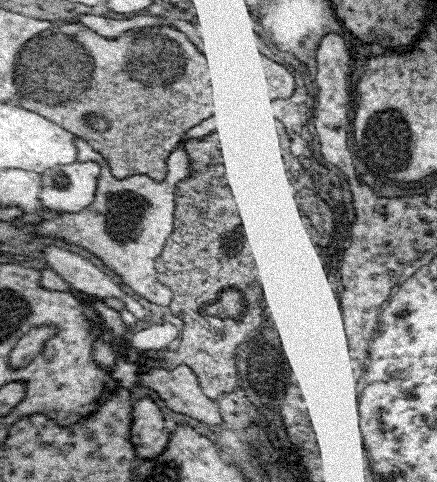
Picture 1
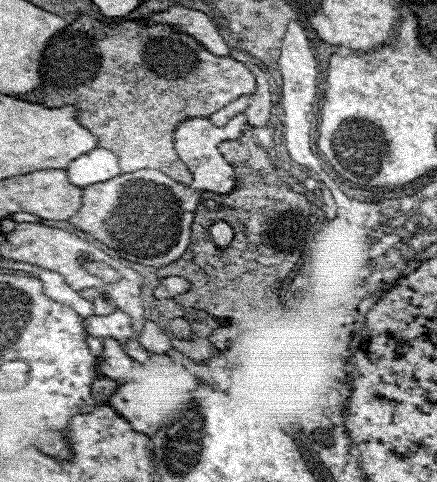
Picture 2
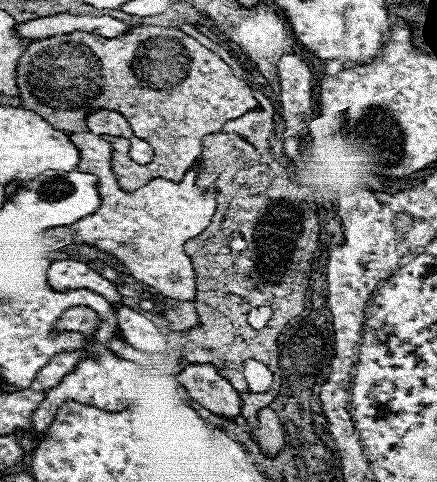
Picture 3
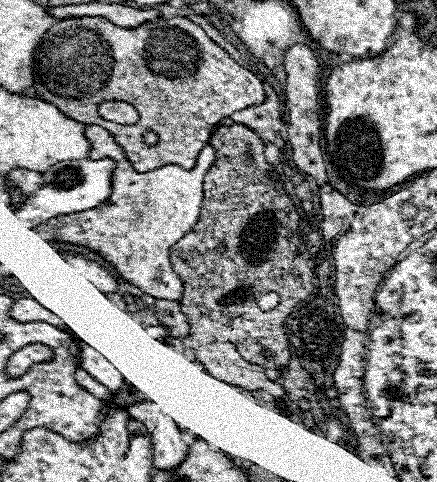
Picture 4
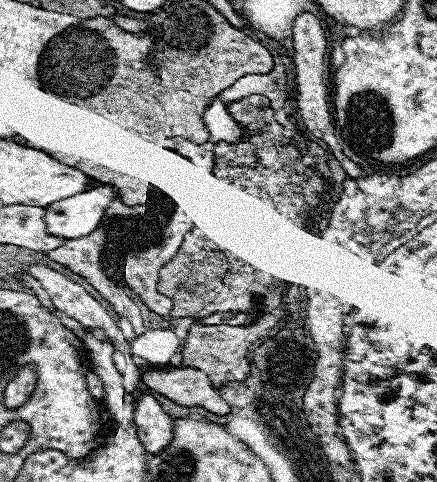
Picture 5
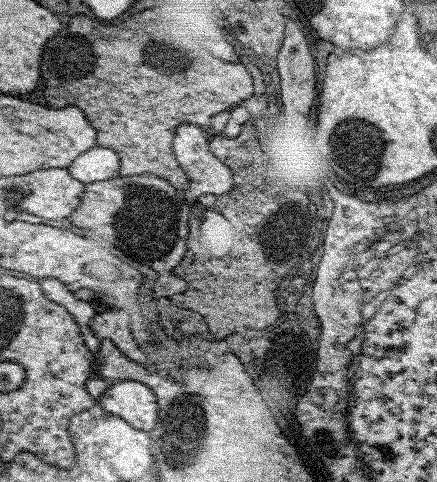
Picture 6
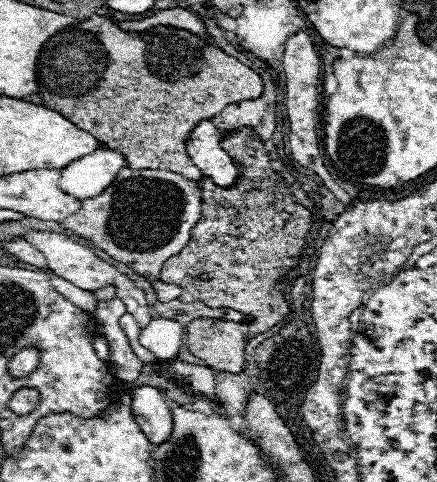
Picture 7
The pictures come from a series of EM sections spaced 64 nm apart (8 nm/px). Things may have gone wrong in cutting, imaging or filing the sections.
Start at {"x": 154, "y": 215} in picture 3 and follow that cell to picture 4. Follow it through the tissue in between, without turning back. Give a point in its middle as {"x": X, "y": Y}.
{"x": 137, "y": 239}

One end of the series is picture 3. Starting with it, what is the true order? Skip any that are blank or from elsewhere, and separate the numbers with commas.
3, 4, 1, 5, 7, 2, 6

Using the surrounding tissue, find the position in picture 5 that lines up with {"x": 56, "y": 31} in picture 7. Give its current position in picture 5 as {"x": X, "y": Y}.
{"x": 60, "y": 32}

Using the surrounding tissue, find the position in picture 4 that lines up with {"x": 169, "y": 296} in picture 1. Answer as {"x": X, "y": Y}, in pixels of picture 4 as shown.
{"x": 179, "y": 289}

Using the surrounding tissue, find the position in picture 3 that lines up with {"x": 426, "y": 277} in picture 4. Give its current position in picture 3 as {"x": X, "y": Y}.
{"x": 418, "y": 291}

